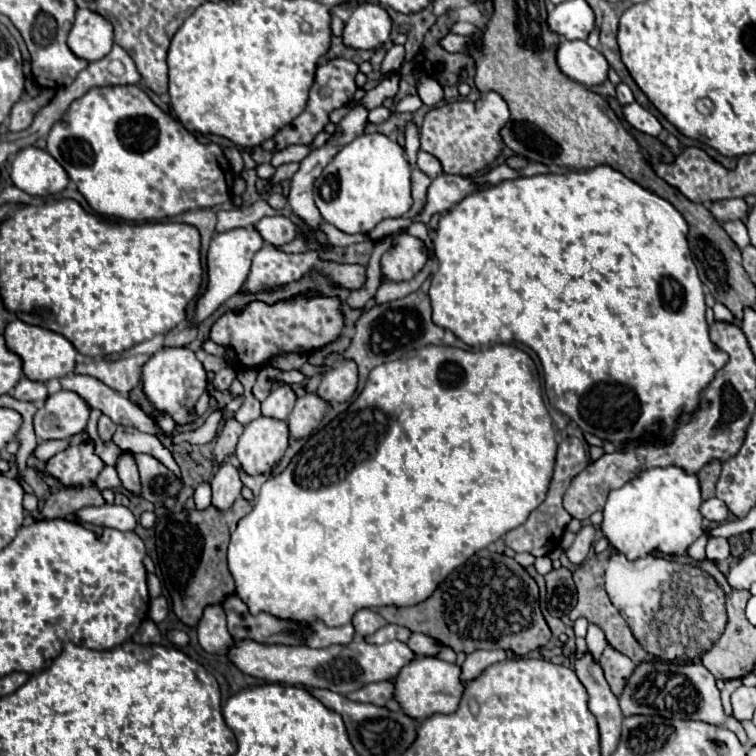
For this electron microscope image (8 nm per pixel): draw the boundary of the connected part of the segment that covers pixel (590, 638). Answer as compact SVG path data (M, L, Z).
M590 624L588 626L588 634L586 634L586 642L588 642L588 648L592 652L592 660L596 662L600 658L602 650L608 646L608 642L604 638L604 632L596 624Z

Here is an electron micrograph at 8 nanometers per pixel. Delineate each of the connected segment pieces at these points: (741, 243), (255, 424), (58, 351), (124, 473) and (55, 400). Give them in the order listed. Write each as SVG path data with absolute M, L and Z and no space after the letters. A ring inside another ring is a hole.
M730 220L730 222L724 222L724 230L728 232L728 236L736 242L736 246L742 250L750 244L750 238L748 238L748 230L744 226L742 220Z
M260 416L246 424L236 458L248 474L268 474L288 448L288 424L270 416Z
M14 320L6 326L4 338L6 338L8 348L22 358L24 374L36 382L48 382L52 378L62 378L62 376L68 376L74 372L76 348L62 334L56 334L56 332L40 328L40 326L30 326L22 320Z
M120 452L116 460L116 472L120 476L122 486L140 496L140 476L138 476L138 468L136 468L132 452Z
M60 390L48 396L48 402L34 416L38 438L60 440L82 432L90 418L90 404L70 390Z

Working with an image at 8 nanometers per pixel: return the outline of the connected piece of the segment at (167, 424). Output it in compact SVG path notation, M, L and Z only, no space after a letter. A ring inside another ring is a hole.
M152 410L152 418L156 420L156 424L160 426L160 430L170 436L174 430L176 430L176 424L172 422L172 418L160 418L160 414L156 414L156 410Z

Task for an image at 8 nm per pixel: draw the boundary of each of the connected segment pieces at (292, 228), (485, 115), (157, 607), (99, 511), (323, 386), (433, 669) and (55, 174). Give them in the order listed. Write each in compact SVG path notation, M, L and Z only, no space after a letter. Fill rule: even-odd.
M270 216L270 218L262 218L256 224L256 230L260 232L260 236L272 244L272 246L284 246L288 242L292 242L298 236L296 224L286 218L286 216Z
M486 92L476 102L460 100L454 104L432 108L424 116L424 124L420 128L420 150L434 154L442 162L446 174L480 174L482 170L488 170L504 150L500 130L508 122L508 116L508 106L498 92Z
M160 596L150 600L148 608L148 618L158 624L163 621L169 611L169 603L164 596Z
M102 504L102 506L88 506L76 512L76 516L92 526L108 526L116 530L134 530L136 528L136 518L126 506L118 504Z
M340 360L334 368L324 372L318 386L320 398L332 402L346 402L358 386L358 368L352 360Z
M418 656L414 658L408 666L404 666L400 670L400 674L396 676L396 700L400 702L402 710L406 714L412 714L412 718L416 720L424 720L432 714L450 714L456 712L462 694L464 694L464 684L460 680L462 668L458 664L440 660L436 656Z
M28 146L14 156L10 178L20 190L32 196L58 194L70 182L66 170L46 150L34 146Z

